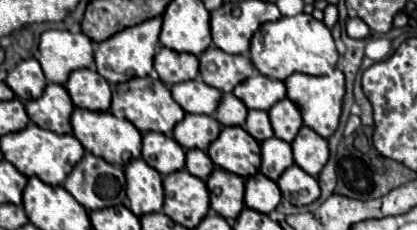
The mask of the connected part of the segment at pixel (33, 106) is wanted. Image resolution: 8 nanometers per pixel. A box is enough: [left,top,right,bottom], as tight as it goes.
[26,83,74,135]

